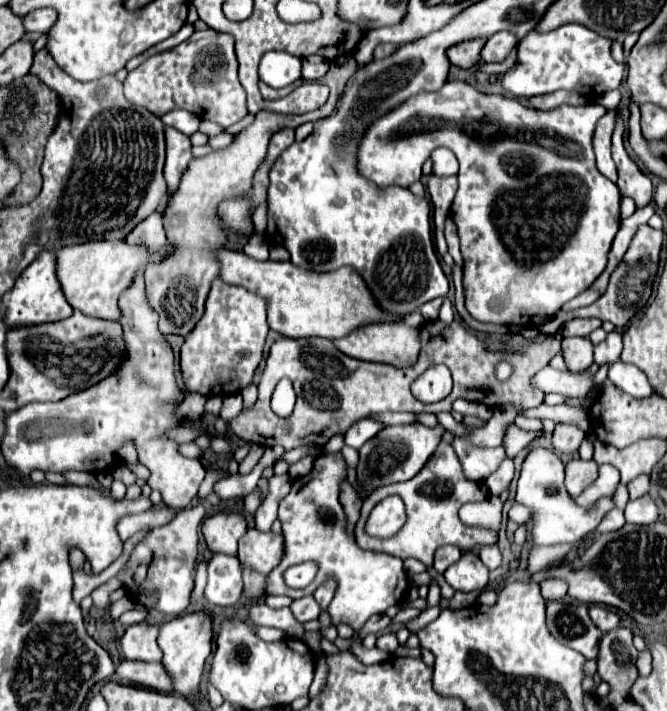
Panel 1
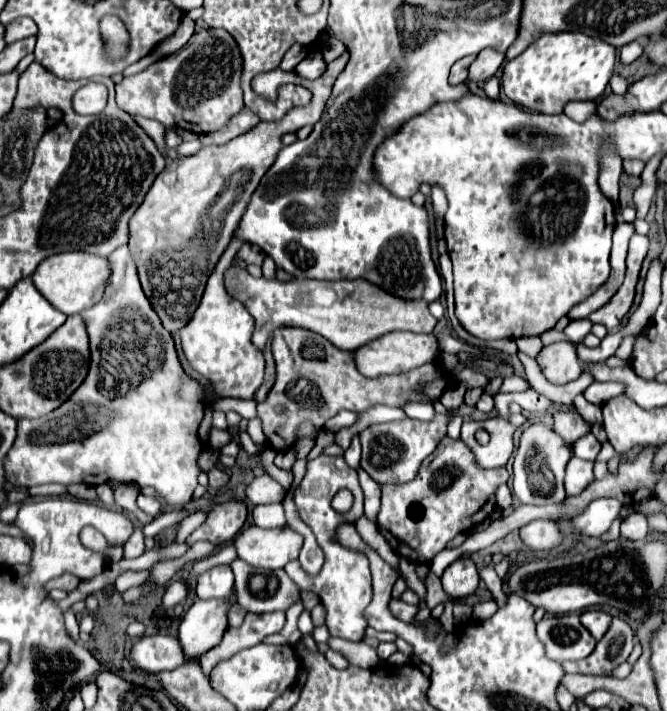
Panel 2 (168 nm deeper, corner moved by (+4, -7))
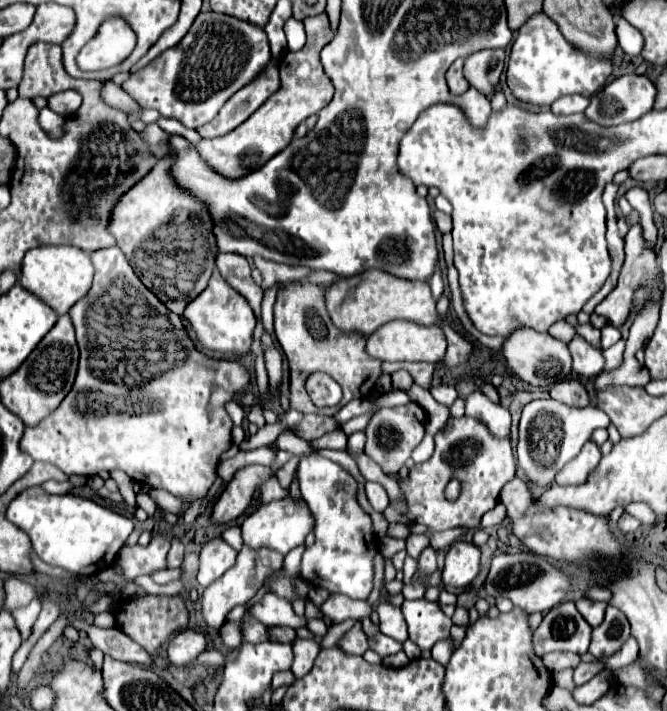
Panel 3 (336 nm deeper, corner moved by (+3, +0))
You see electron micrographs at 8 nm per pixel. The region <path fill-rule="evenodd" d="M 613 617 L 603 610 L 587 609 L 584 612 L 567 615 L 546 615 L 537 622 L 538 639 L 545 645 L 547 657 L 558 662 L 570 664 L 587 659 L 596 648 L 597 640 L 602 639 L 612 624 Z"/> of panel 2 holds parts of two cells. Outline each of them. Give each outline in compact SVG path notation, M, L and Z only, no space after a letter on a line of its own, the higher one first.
M587 609L580 614L581 622L595 640L600 640L612 624L613 617L603 610Z
M579 613L560 616L548 614L537 622L537 634L545 645L547 657L564 664L587 659L597 644L581 622Z

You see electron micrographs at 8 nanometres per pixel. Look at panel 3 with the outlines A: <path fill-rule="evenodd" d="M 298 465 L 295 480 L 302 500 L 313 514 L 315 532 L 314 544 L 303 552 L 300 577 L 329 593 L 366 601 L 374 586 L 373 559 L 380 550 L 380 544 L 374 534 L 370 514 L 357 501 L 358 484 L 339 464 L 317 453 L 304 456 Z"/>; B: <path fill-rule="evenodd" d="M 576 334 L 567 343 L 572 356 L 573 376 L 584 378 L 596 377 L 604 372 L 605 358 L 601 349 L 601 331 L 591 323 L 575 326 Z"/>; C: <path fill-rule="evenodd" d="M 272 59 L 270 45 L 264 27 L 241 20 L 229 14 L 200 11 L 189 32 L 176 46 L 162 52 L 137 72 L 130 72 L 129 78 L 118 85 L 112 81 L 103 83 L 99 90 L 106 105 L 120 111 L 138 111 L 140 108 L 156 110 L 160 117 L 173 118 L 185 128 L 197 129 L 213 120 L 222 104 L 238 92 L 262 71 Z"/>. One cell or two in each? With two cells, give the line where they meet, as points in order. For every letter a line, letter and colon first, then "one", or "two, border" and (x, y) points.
A: one
B: two, border (576, 334), (579, 333), (591, 345), (600, 349)
C: two, border (122, 85), (122, 89), (140, 107)

